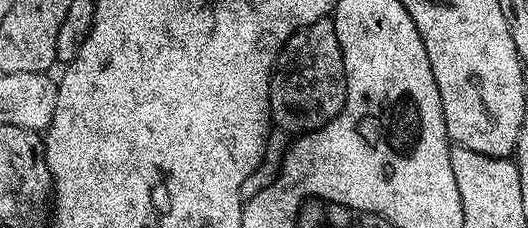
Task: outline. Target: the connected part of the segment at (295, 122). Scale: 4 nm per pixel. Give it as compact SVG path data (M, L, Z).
M321 17L316 19L316 23L308 23L297 29L274 58L274 67L270 74L270 116L279 130L291 129L294 135L301 135L328 124L344 107L345 98L346 72L340 51L340 39L336 39L333 20L330 17Z

